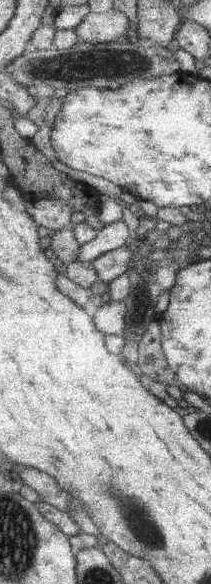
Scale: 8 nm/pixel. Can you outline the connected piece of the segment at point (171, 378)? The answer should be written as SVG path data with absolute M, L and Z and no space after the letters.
M154 321L147 328L143 340L138 344L140 370L152 379L167 386L184 388L178 374L170 367L163 348L161 348L161 326Z

